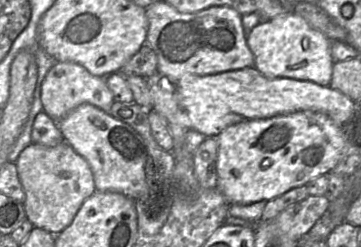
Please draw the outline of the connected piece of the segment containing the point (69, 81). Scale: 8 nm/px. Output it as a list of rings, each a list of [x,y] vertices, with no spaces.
[[[56,62],[42,83],[41,102],[43,112],[55,122],[60,121],[70,111],[83,103],[92,104],[109,113],[114,99],[105,78],[91,74],[84,66],[78,63]]]

